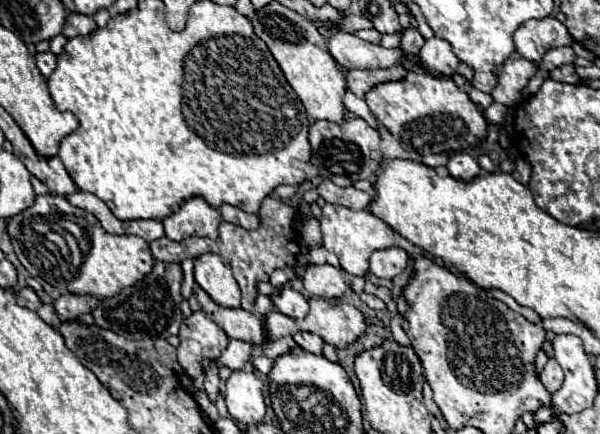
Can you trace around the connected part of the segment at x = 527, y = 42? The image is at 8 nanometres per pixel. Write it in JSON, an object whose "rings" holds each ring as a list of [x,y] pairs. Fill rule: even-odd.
{"rings":[[[547,16],[543,20],[529,20],[525,22],[513,36],[517,52],[533,62],[539,62],[543,54],[551,48],[571,46],[573,38],[567,32],[565,24]]]}

